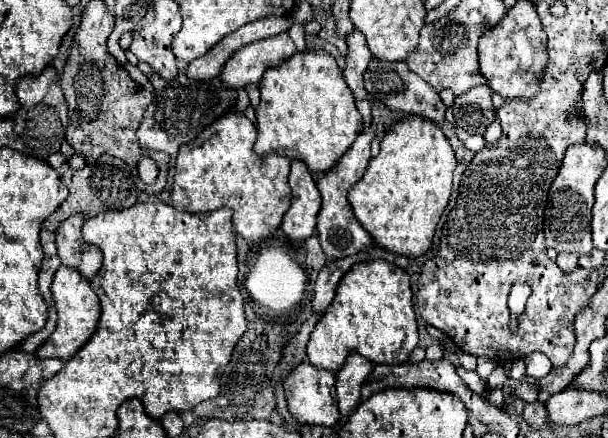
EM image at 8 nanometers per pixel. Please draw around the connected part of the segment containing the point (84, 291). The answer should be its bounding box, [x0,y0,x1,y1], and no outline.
[37,265,101,361]

